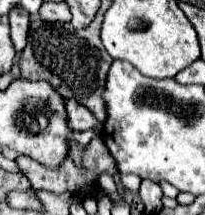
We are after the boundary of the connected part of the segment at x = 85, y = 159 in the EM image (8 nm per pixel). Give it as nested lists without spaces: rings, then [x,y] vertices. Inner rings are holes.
[[[100,136],[92,138],[92,142],[90,142],[86,148],[78,148],[76,144],[74,144],[72,148],[74,148],[72,154],[60,164],[58,170],[42,168],[38,162],[34,162],[34,160],[28,158],[28,156],[20,156],[16,162],[18,162],[18,166],[22,168],[24,176],[30,180],[30,184],[32,184],[34,190],[52,190],[52,192],[56,192],[56,194],[62,194],[62,192],[76,194],[76,192],[82,190],[84,184],[94,186],[94,184],[96,184],[96,178],[98,178],[102,172],[108,172],[108,174],[118,172],[116,162],[114,162],[114,158],[110,156],[110,150],[104,146],[104,140],[102,140]]]

